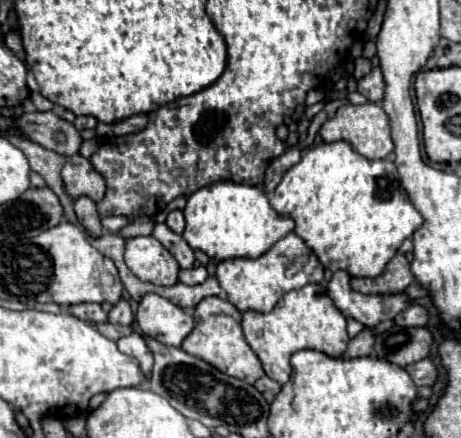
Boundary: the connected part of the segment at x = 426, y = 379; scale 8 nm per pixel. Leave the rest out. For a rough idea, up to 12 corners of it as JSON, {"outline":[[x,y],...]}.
{"outline":[[430,357],[406,365],[416,385],[434,385],[438,369]]}

